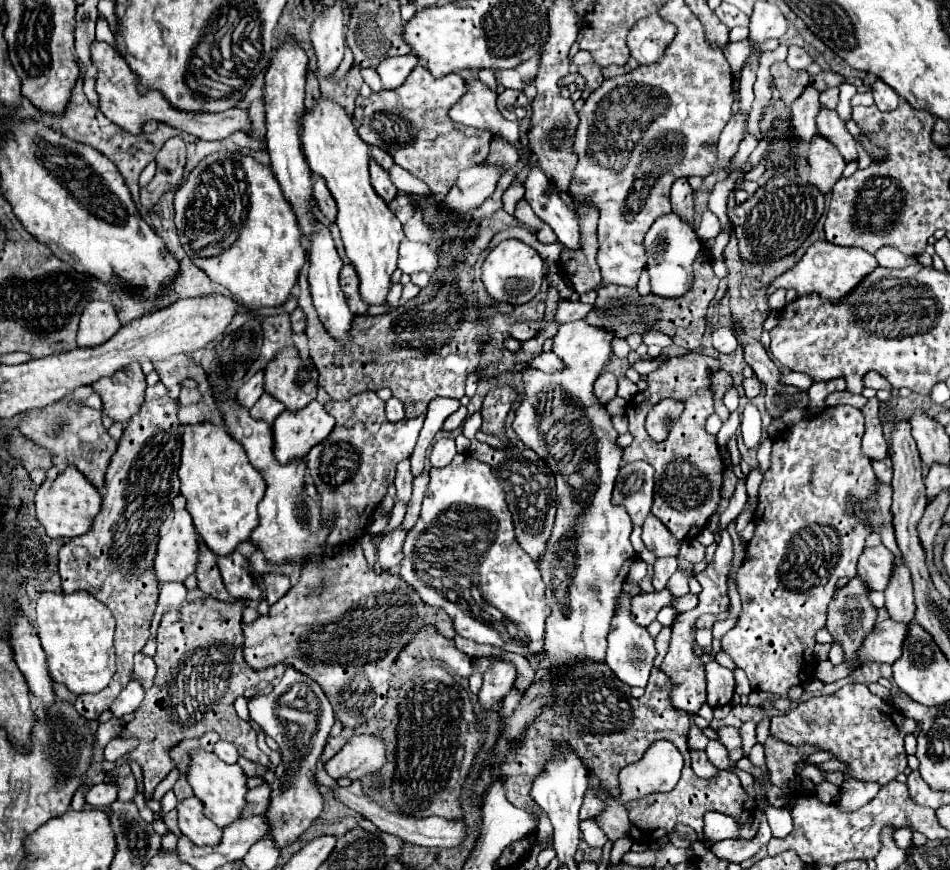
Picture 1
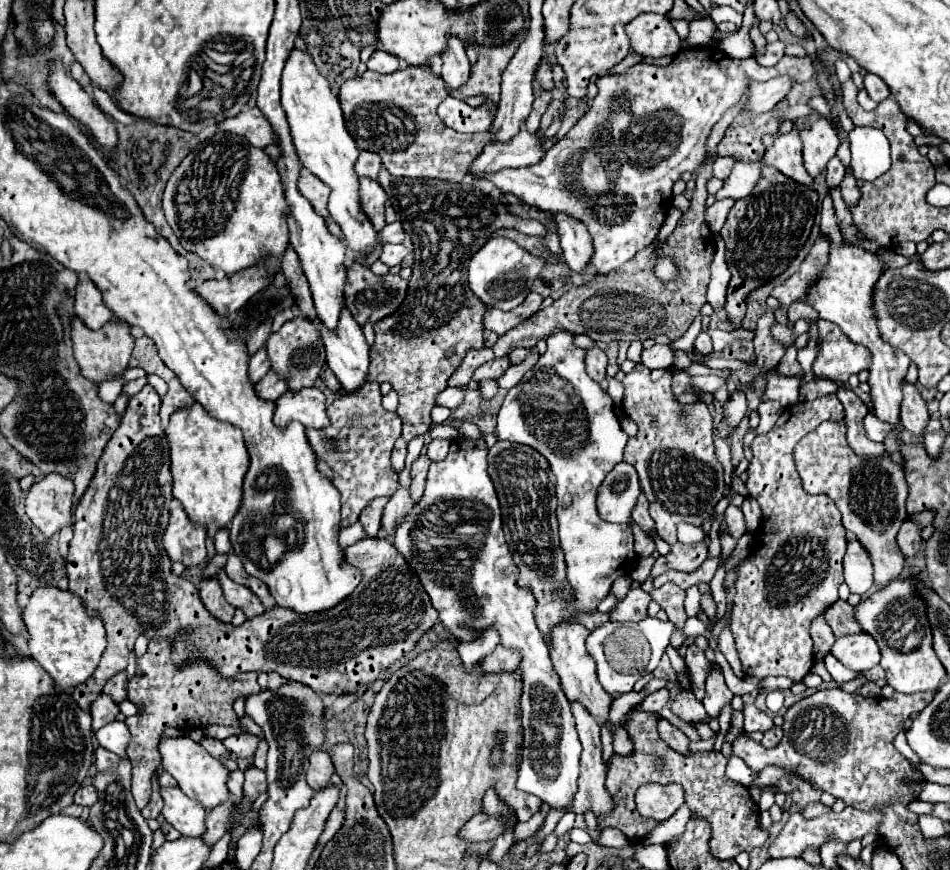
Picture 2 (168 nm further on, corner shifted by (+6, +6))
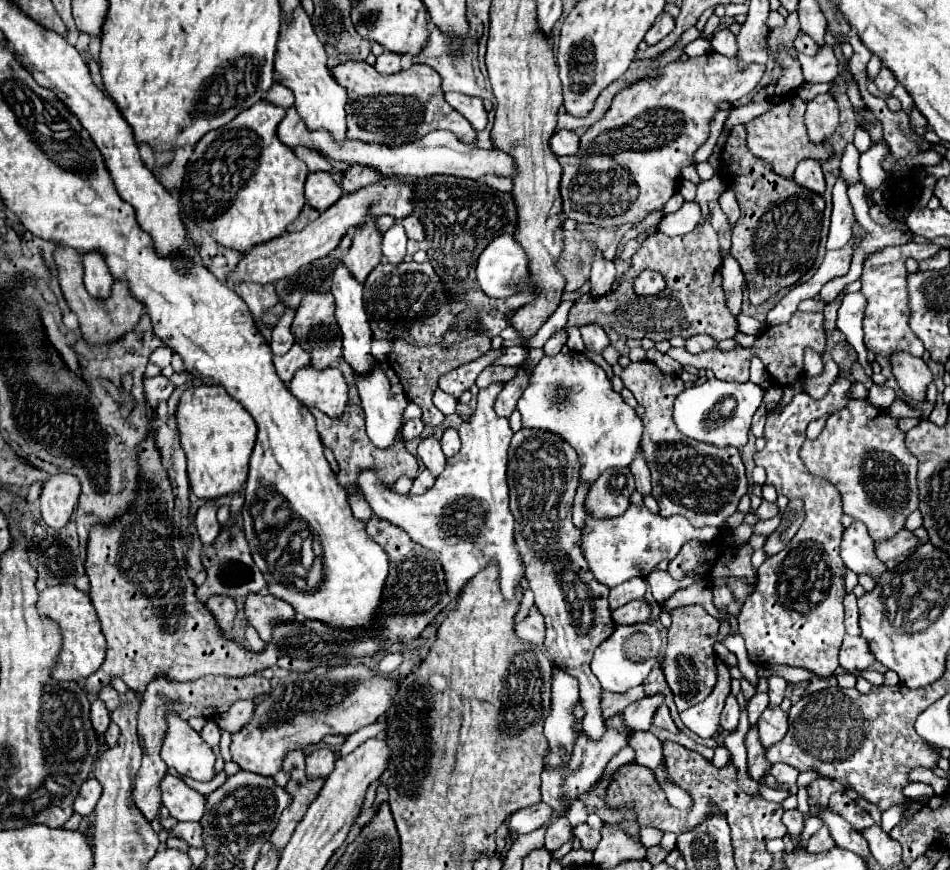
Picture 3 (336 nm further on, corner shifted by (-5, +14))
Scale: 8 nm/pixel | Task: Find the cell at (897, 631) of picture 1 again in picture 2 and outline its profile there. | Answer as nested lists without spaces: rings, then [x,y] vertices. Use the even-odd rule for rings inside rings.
[[[864,632],[838,638],[830,652],[838,662],[856,672],[870,670],[880,662],[880,648],[876,646],[876,640],[868,638]]]

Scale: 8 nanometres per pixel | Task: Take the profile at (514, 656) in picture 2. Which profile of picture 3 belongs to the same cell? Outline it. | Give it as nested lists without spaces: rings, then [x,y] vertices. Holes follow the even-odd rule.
[[[531,608],[527,618],[515,626],[515,634],[525,642],[541,646],[545,638],[545,622],[543,622],[541,612],[537,608]]]

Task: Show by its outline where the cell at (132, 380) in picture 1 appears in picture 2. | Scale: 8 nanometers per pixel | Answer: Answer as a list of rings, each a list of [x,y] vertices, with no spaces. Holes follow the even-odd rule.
[[[72,318],[72,348],[76,362],[80,366],[80,372],[94,382],[104,382],[108,378],[120,378],[128,366],[132,348],[134,348],[134,336],[130,334],[130,326],[126,322],[108,322],[100,330],[90,330],[84,326],[80,318]]]

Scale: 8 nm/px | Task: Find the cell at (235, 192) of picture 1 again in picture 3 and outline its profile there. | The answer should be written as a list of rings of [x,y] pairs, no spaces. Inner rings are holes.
[[[261,100],[253,104],[251,108],[235,116],[227,126],[221,126],[203,136],[185,166],[181,186],[183,214],[189,216],[197,228],[205,230],[211,238],[215,238],[215,242],[225,248],[247,252],[261,242],[281,236],[305,206],[303,184],[307,178],[307,166],[305,162],[297,160],[293,150],[281,144],[275,134],[275,128],[281,122],[283,114],[285,110],[281,106],[273,106],[271,102]]]

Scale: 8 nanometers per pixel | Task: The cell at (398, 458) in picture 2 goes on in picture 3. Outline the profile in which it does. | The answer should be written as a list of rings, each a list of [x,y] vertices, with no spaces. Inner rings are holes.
[[[407,420],[405,426],[403,426],[403,438],[405,438],[405,442],[411,442],[411,440],[419,438],[421,432],[423,432],[423,428],[425,426],[423,426],[421,420]]]

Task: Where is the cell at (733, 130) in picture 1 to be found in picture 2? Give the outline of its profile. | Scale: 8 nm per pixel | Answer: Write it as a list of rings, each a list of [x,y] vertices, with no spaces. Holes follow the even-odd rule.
[[[776,76],[768,82],[750,82],[750,100],[746,110],[752,110],[756,114],[760,112],[770,112],[780,100],[788,96],[792,90],[794,80],[790,76]]]

